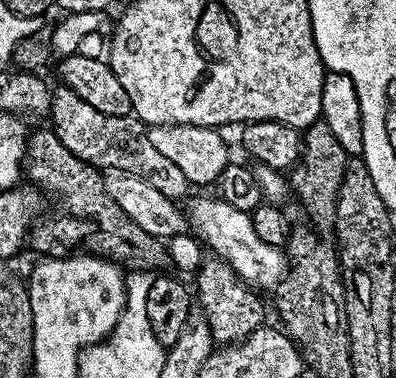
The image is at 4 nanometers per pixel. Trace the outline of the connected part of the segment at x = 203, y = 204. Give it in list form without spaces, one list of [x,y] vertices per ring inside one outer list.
[[[213,196],[202,197],[191,203],[189,228],[209,252],[211,249],[216,256],[223,257],[235,269],[231,270],[247,285],[259,290],[273,290],[288,273],[288,258],[285,252],[281,248],[264,243],[264,240],[256,235],[251,214],[236,211],[236,207],[224,203],[221,196]]]

